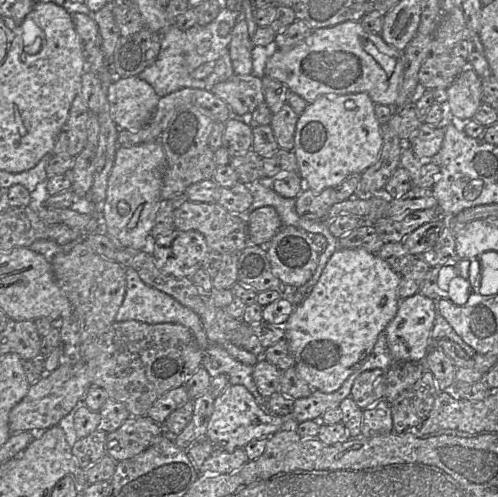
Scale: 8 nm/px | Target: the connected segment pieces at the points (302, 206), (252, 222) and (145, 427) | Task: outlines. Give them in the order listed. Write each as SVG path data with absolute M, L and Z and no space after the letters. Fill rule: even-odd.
M326 188L321 192L308 189L296 198L296 211L303 219L323 220L335 203L337 202L334 188Z
M265 206L254 210L248 216L249 244L266 246L283 227L276 210Z
M130 416L117 430L107 434L106 453L120 462L145 451L161 435L161 425L148 416Z

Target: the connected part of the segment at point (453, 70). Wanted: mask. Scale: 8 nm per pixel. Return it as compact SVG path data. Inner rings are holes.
M450 52L439 55L432 54L424 60L419 69L419 84L425 89L441 88L447 90L467 67L469 67L468 59L463 61Z

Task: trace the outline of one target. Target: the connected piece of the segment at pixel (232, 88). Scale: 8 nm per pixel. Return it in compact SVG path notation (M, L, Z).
M234 74L230 79L214 85L211 92L224 100L236 116L253 113L265 102L262 79L253 74Z

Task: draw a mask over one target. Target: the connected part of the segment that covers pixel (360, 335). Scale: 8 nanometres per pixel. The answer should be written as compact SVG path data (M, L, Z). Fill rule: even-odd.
M359 247L338 248L329 258L310 295L298 306L284 324L285 339L295 360L298 376L311 388L323 393L337 391L371 354L380 333L395 317L400 298L400 275L377 254Z

